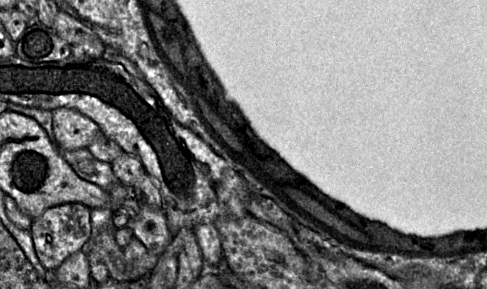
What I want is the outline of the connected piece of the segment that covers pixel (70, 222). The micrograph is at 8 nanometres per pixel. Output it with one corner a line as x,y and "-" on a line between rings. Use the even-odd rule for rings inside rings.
64,203
50,207
33,219
30,231
41,264
52,273
70,255
84,250
89,244
91,209
81,203

